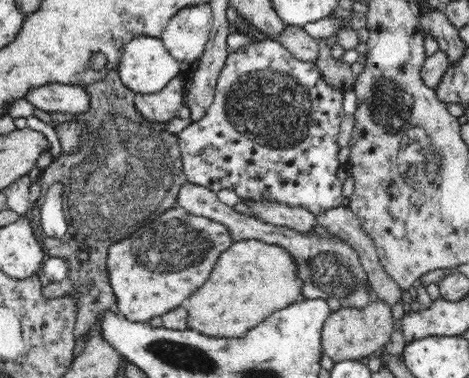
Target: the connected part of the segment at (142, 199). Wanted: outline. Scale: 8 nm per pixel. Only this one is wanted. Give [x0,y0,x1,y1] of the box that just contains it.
[29,69,188,339]

